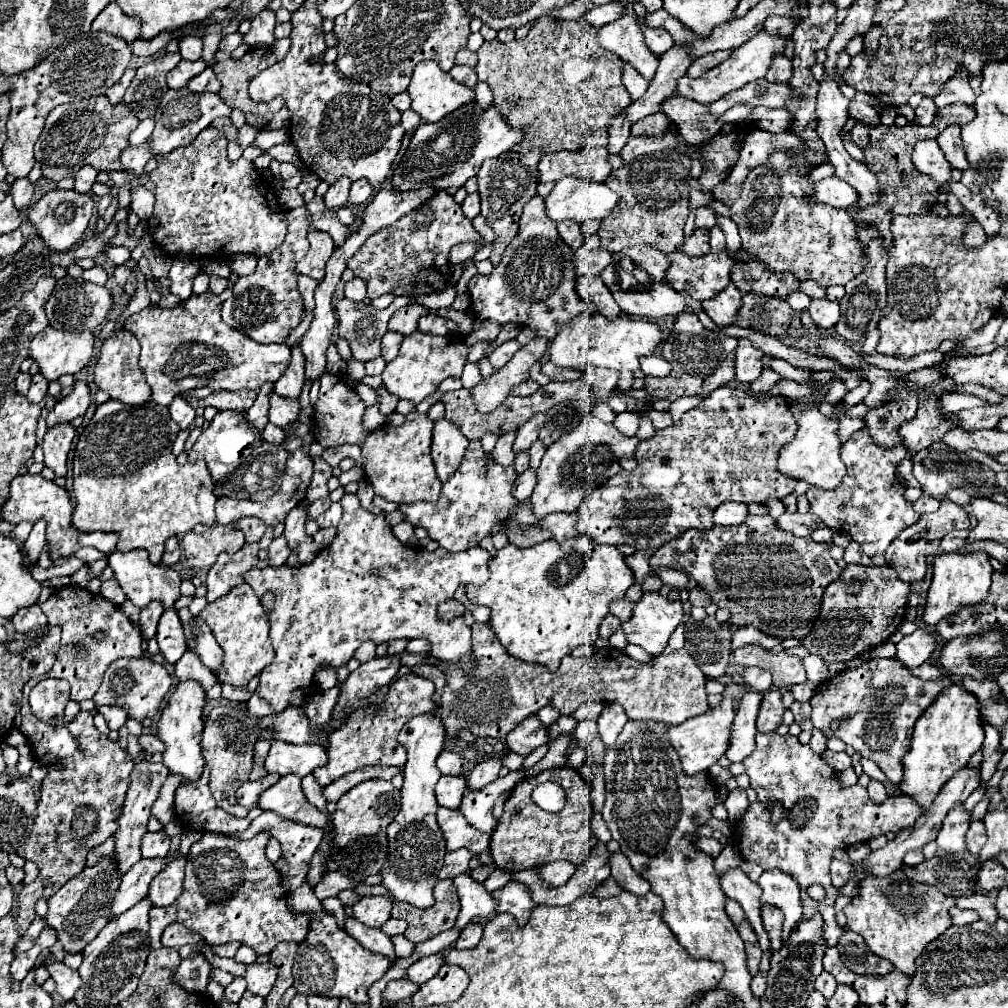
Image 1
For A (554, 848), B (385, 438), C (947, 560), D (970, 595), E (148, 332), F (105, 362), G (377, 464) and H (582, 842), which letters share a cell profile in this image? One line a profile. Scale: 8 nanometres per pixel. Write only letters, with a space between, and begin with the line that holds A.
A H
B G
C D
E
F

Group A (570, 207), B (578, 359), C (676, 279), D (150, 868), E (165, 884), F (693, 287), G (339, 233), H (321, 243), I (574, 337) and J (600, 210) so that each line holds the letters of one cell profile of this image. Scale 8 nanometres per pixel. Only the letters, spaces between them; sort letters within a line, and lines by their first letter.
A J
B I
C F
D
E
G
H

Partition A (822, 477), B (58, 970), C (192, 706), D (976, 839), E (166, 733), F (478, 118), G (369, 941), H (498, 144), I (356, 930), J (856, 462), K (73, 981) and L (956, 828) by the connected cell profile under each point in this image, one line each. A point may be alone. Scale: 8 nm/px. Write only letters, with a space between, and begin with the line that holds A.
A
B K
C E
D
F H
G I
J
L

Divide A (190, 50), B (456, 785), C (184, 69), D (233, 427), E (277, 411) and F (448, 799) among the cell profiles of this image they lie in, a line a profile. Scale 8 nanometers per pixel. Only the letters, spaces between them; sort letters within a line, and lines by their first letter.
A
B F
C
D
E

